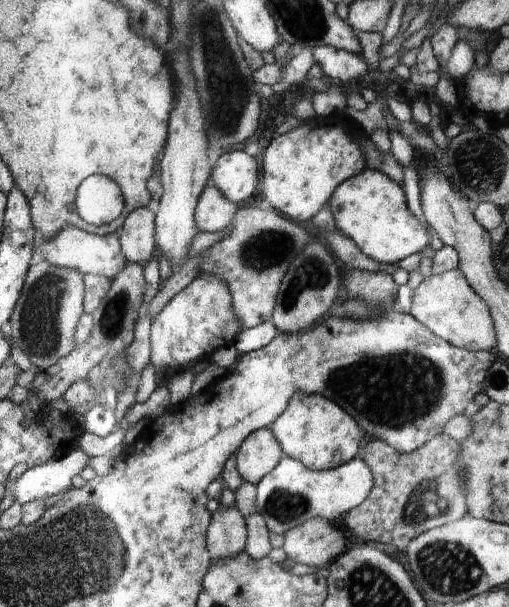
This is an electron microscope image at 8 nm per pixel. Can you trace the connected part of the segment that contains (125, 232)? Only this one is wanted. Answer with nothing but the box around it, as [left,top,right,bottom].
[119,207,157,264]

